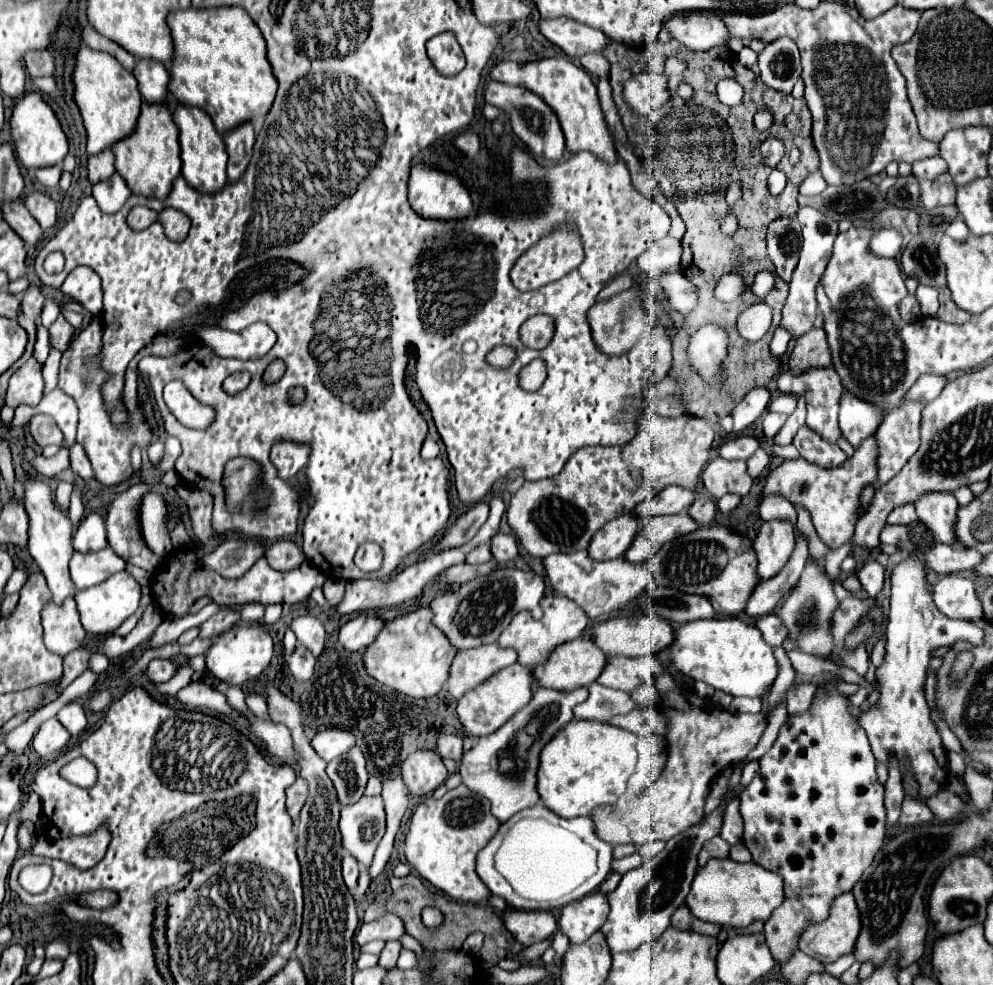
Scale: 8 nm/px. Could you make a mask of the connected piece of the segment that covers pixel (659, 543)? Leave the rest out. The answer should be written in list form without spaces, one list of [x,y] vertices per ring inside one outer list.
[[[685,513],[649,519],[635,535],[631,547],[625,551],[625,555],[629,555],[625,559],[629,559],[631,563],[653,559],[667,541],[673,541],[695,529],[697,529],[697,523],[693,523],[693,519],[689,519],[689,515]]]

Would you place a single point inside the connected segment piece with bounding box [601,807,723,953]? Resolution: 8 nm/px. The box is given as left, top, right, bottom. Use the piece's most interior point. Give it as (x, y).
(641, 907)

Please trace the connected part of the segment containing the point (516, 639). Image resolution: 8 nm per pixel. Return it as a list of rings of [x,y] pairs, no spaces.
[[[547,595],[541,601],[541,607],[543,607],[543,617],[539,621],[533,621],[529,611],[521,611],[513,617],[509,627],[499,637],[499,645],[515,649],[519,653],[519,663],[525,663],[527,667],[543,665],[557,645],[577,639],[589,623],[587,613],[577,603],[573,603],[571,599],[565,599],[563,595],[557,595],[557,597]]]

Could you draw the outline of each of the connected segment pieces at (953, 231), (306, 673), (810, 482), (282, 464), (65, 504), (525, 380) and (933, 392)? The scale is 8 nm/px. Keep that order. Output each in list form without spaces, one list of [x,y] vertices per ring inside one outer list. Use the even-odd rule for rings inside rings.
[[[955,219],[945,233],[947,233],[949,237],[953,237],[955,241],[965,241],[965,239],[969,237],[969,229],[967,229],[967,225],[965,225],[963,219]]]
[[[297,645],[297,649],[289,657],[289,669],[291,669],[293,677],[297,681],[309,681],[313,675],[313,667],[315,667],[313,655],[309,655],[309,651],[305,651],[305,647]]]
[[[875,435],[867,437],[865,443],[857,447],[851,459],[847,459],[841,467],[831,467],[831,469],[813,465],[801,457],[795,461],[783,461],[779,467],[775,467],[769,473],[765,481],[765,495],[781,493],[791,503],[801,503],[803,507],[807,507],[813,517],[813,525],[819,539],[831,549],[841,547],[841,543],[847,543],[849,535],[853,535],[855,531],[855,523],[861,511],[861,491],[867,485],[877,483],[877,457],[879,457],[877,449],[879,447],[875,443],[877,443]]]
[[[279,441],[271,447],[271,461],[275,463],[281,479],[291,479],[309,459],[309,447],[295,441]]]
[[[59,481],[57,485],[57,491],[55,491],[55,503],[67,513],[69,509],[69,497],[71,497],[71,491],[73,491],[73,485],[67,483],[67,481]]]
[[[533,359],[529,365],[523,367],[521,371],[521,387],[525,389],[539,389],[547,377],[545,361],[543,359]]]
[[[921,375],[919,381],[909,389],[905,399],[925,399],[925,403],[933,401],[949,379],[945,375]]]

